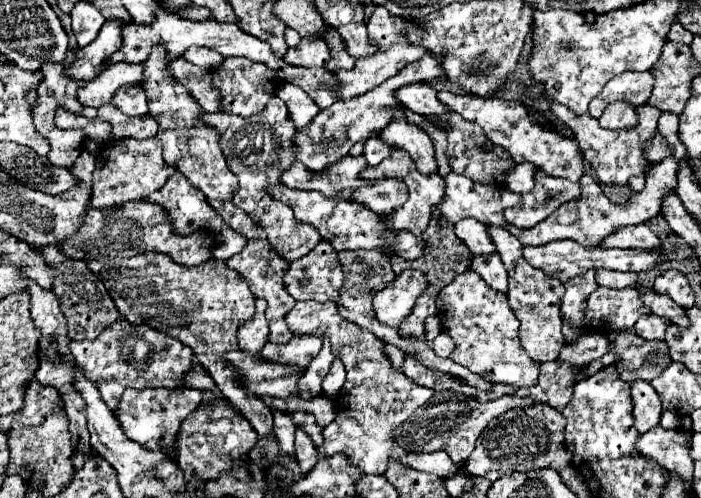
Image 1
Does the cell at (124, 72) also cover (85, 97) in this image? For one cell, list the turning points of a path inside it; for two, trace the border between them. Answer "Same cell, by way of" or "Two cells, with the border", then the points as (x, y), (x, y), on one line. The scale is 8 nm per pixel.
Same cell, by way of (105, 87)

